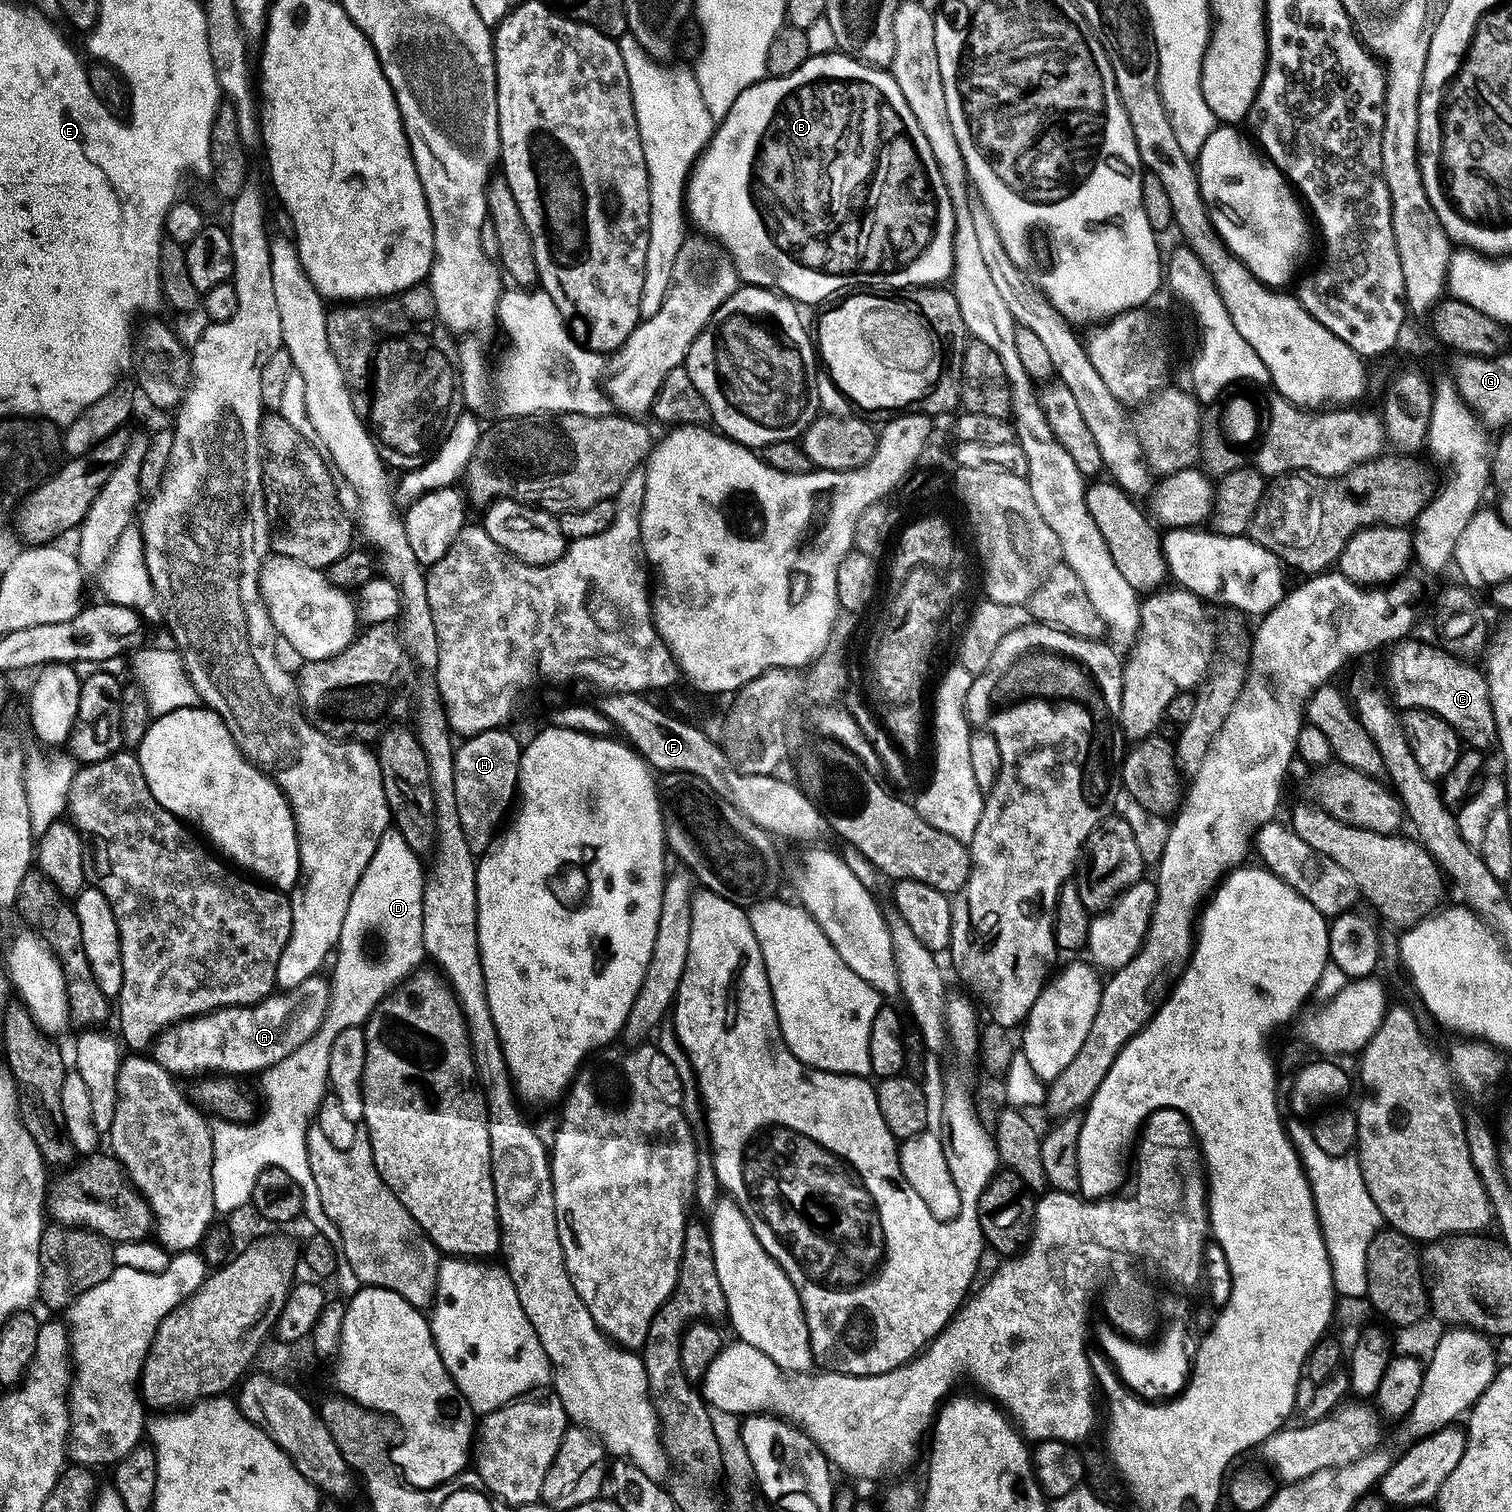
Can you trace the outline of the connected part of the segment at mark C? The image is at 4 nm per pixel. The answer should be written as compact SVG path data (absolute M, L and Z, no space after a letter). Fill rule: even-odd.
M1416 638L1401 643L1396 650L1388 664L1386 685L1395 707L1413 712L1432 712L1446 721L1471 751L1491 753L1491 748L1495 749L1498 744L1498 722L1494 718L1494 702L1490 698L1487 675L1481 669L1479 672L1471 668L1468 665L1471 663L1453 656L1443 647L1431 648L1428 644L1419 644Z

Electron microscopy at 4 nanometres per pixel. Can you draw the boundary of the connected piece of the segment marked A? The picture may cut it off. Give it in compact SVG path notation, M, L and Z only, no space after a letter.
M319 974L309 980L303 990L293 991L291 994L273 994L251 1008L223 1008L220 1012L210 1013L209 1016L197 1016L185 1024L175 1024L156 1041L154 1060L176 1078L181 1076L204 1078L209 1074L219 1074L224 1078L240 1078L236 1076L252 1076L255 1072L263 1074L278 1062L290 1058L294 1050L306 1046L306 1042L310 1042L310 1038L318 1034L331 1001L331 983Z

